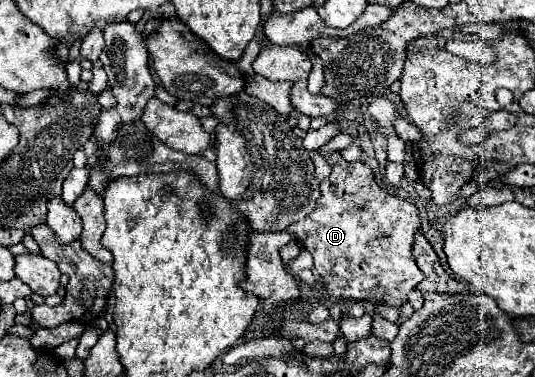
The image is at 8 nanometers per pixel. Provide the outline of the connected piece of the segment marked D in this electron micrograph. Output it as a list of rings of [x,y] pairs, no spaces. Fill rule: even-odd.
[[[335,151],[327,157],[327,163],[333,167],[333,171],[325,181],[321,181],[321,197],[317,199],[315,209],[303,221],[293,223],[287,231],[297,237],[301,247],[311,251],[315,269],[323,277],[329,295],[335,299],[357,299],[401,307],[407,301],[407,293],[417,289],[417,285],[425,279],[411,253],[415,235],[421,227],[419,209],[409,201],[385,193],[375,183],[371,169],[363,161],[349,163],[339,151]]]

